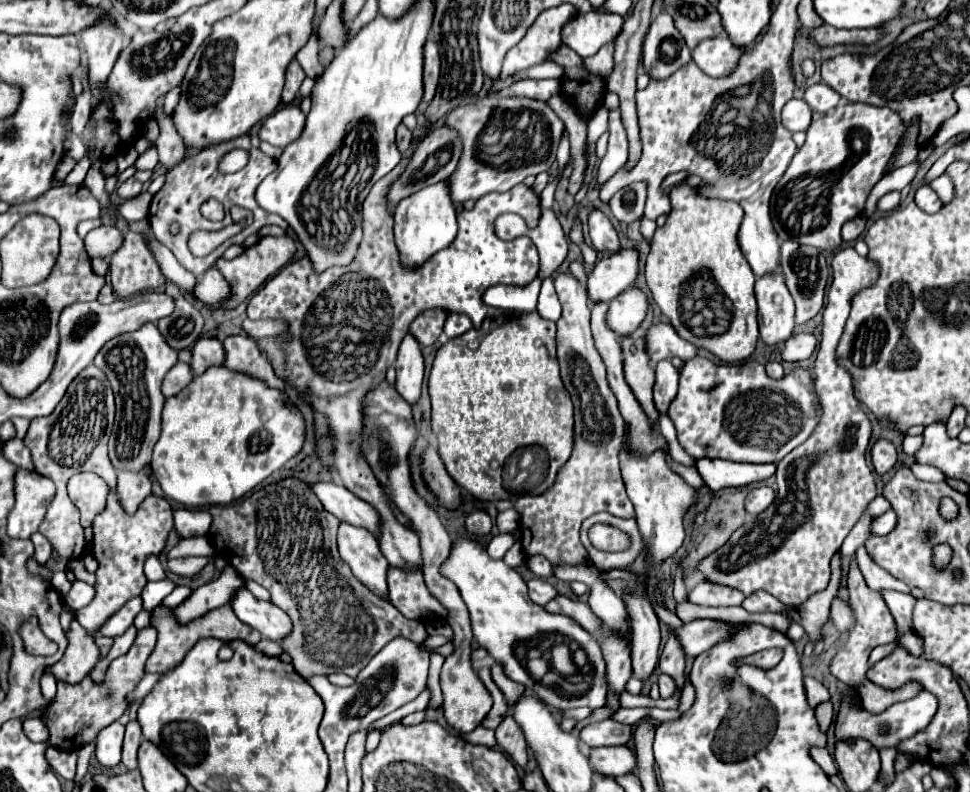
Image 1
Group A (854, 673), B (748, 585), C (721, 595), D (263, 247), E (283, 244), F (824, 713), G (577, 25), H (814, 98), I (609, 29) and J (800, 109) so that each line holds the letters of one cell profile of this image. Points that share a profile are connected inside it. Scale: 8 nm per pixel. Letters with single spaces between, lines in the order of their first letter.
A
B
C
D E
F
G I
H
J

